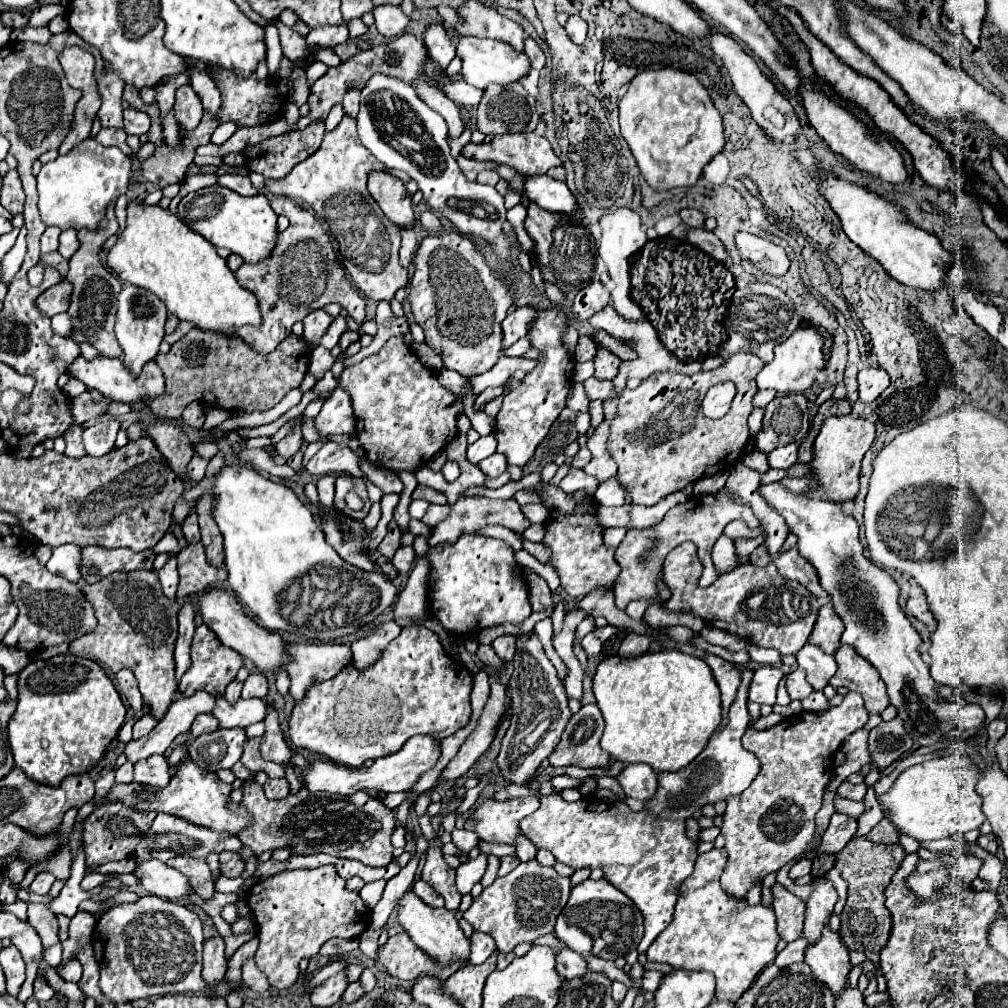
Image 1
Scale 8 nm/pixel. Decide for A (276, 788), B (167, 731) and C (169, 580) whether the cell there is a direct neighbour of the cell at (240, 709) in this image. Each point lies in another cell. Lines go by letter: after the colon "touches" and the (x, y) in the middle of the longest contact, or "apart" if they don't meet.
A: apart
B: touches (213, 706)
C: apart

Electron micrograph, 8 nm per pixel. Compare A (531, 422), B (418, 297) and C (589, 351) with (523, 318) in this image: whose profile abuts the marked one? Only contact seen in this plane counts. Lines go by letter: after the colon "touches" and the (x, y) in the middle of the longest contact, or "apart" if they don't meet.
A: touches (530, 321)
B: touches (502, 330)
C: apart

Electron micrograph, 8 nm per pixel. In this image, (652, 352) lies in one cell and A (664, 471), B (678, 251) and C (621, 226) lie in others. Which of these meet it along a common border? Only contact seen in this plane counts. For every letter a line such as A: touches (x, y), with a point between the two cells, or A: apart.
A: touches (672, 370)
B: touches (668, 347)
C: touches (625, 318)

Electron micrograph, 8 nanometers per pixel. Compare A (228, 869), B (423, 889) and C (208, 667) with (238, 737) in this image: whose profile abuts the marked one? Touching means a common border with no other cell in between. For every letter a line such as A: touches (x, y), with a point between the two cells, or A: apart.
A: apart
B: apart
C: apart

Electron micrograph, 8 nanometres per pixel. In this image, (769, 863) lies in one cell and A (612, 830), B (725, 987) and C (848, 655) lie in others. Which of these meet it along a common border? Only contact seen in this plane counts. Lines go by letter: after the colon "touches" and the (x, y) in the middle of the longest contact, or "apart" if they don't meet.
A: touches (755, 757)
B: touches (721, 876)
C: touches (862, 699)

